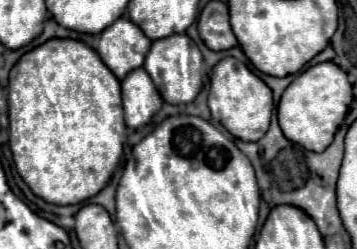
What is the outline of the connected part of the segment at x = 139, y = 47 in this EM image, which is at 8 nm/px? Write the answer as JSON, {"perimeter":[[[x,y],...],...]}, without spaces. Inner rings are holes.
{"perimeter":[[[127,16],[117,18],[109,28],[99,34],[97,52],[109,70],[123,80],[127,72],[143,66],[145,52],[151,40]]]}

